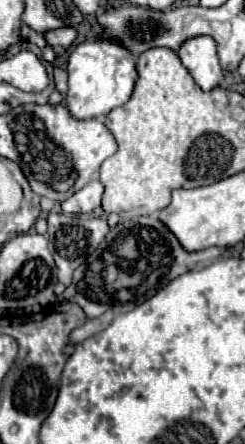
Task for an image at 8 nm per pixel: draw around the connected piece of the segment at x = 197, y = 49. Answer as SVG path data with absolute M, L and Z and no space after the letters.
M210 36L188 38L186 42L182 42L178 56L202 90L210 90L220 84L222 68L218 62L214 38Z

